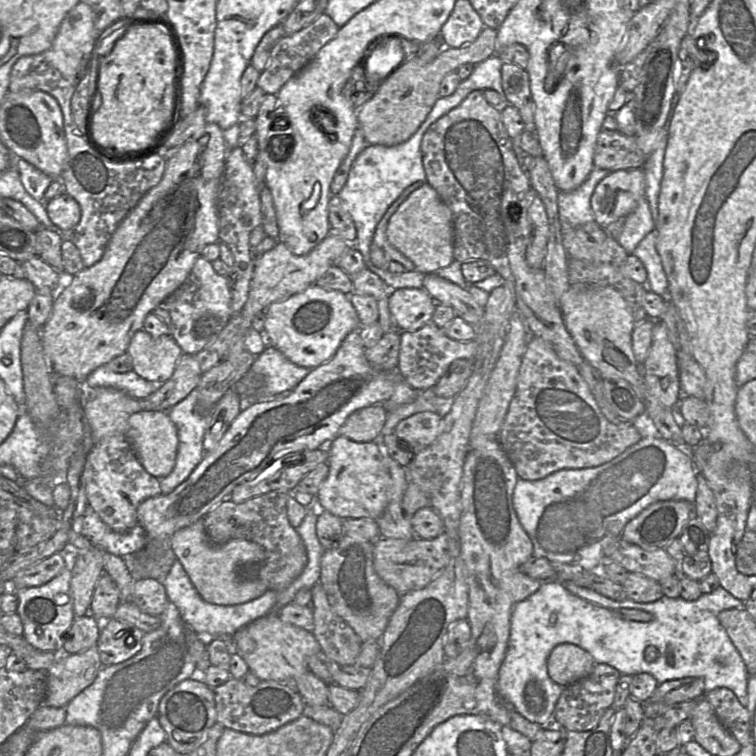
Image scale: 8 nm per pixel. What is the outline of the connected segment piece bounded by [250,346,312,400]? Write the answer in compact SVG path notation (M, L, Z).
M268 346L256 356L250 371L265 377L265 384L257 393L256 400L271 400L289 395L312 369L294 364L279 350Z

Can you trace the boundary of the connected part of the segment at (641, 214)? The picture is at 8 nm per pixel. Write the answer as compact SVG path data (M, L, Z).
M642 197L636 208L622 219L623 228L617 242L628 254L631 254L640 241L655 229L655 223L645 197Z

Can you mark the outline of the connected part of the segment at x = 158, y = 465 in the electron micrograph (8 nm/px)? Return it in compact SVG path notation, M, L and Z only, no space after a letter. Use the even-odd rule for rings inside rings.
M141 410L130 415L126 428L126 437L144 469L156 478L169 475L174 469L179 445L176 425L167 411Z

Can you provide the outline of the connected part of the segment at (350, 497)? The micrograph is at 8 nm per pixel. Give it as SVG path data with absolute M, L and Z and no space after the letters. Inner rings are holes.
M338 434L330 442L326 463L329 471L316 495L321 511L326 510L342 520L364 517L377 520L390 495L390 477L379 442L356 442Z

